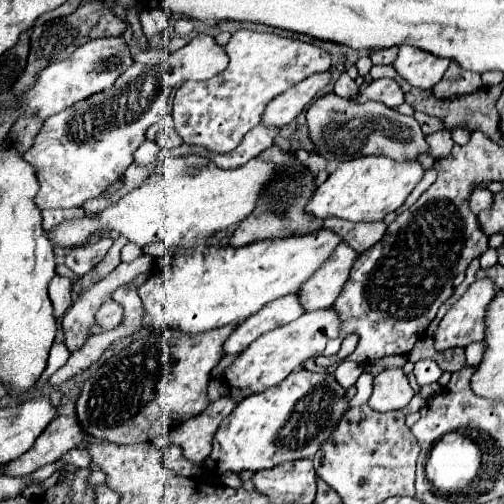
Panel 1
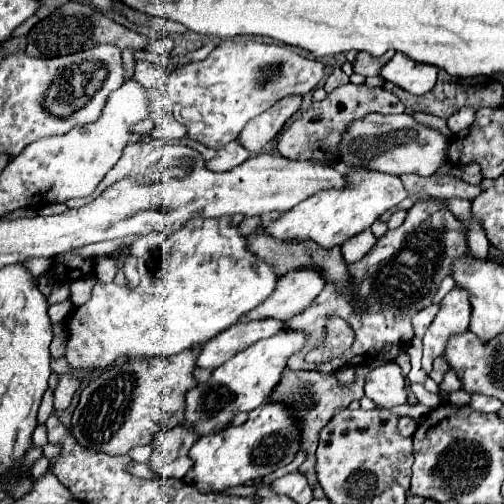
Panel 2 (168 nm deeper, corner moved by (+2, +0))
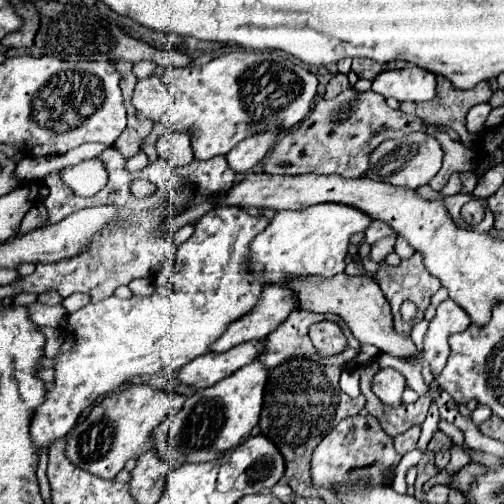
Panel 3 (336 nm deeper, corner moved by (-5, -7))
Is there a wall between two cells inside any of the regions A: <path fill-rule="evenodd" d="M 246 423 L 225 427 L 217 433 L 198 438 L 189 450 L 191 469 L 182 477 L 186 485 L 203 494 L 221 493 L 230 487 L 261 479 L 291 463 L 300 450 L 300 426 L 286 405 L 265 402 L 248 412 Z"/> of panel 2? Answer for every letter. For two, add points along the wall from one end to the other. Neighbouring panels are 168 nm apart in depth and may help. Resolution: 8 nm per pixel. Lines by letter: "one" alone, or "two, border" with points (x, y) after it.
A: one

